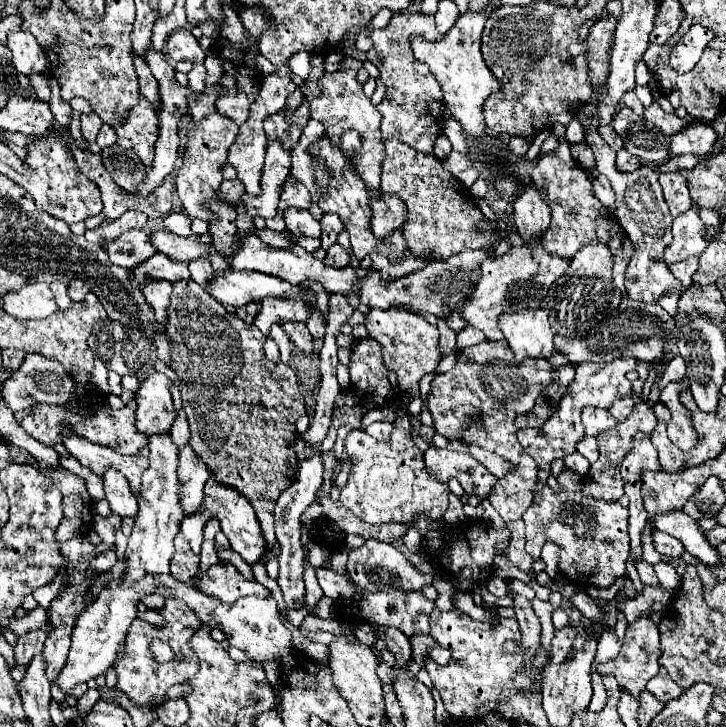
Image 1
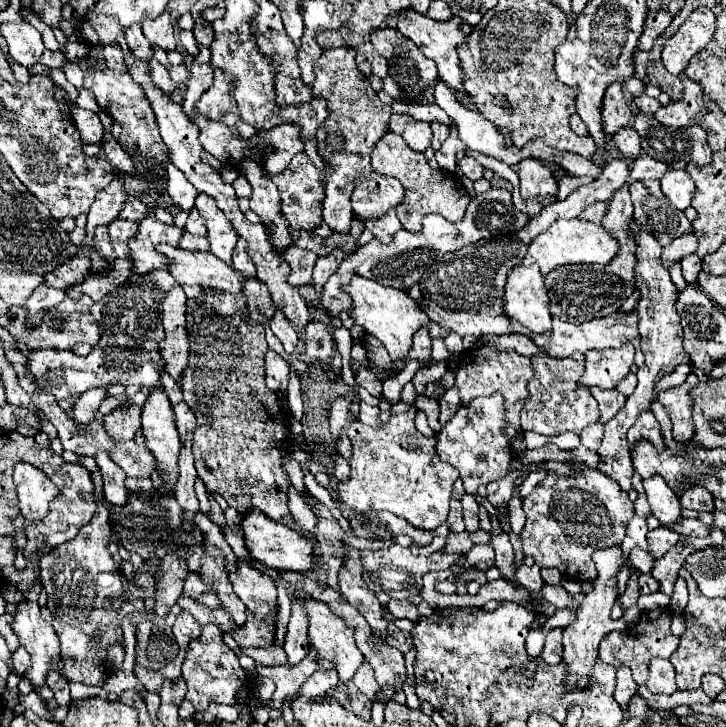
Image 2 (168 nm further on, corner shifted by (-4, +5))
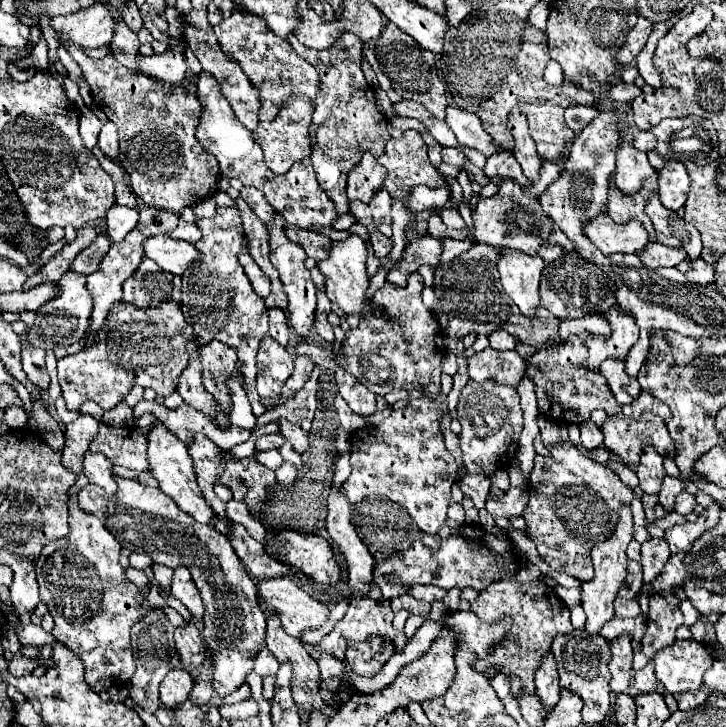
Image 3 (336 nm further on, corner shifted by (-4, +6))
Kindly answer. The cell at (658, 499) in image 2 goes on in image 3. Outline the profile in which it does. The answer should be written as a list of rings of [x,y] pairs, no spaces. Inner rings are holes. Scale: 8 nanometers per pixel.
[[[647,446],[643,450],[641,462],[637,466],[637,478],[639,478],[639,486],[645,494],[659,496],[659,488],[663,486],[665,470],[663,470],[663,458],[657,454],[657,450],[653,446]]]

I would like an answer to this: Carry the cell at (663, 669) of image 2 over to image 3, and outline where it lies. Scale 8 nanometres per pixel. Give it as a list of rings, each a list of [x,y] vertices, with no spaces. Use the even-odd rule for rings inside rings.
[[[647,662],[645,668],[635,674],[635,688],[643,694],[659,690],[659,680],[655,678],[655,664],[653,662]]]

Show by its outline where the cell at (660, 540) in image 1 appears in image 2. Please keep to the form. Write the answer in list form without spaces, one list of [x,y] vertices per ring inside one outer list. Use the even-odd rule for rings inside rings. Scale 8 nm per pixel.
[[[657,527],[647,533],[647,543],[649,543],[649,553],[653,561],[663,557],[675,543],[679,541],[679,533],[669,533],[665,527]]]

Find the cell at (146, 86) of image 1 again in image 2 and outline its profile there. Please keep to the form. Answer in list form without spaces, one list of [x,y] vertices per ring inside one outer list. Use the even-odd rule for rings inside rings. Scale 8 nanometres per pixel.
[[[131,25],[127,31],[125,31],[125,39],[127,39],[127,45],[131,51],[135,51],[135,55],[143,61],[149,61],[149,57],[153,57],[153,49],[151,49],[151,43],[143,37],[141,33],[141,25]]]

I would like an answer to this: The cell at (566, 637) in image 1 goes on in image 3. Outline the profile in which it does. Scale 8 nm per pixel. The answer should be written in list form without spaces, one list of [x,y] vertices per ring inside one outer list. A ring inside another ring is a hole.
[[[549,650],[547,656],[543,656],[537,672],[535,672],[535,686],[537,686],[537,696],[541,698],[543,706],[551,710],[559,702],[559,674],[557,674],[557,660],[553,652]]]

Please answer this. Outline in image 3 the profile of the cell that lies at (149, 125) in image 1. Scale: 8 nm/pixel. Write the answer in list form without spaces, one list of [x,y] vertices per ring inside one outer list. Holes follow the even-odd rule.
[[[67,44],[67,52],[81,66],[91,88],[91,98],[119,128],[121,168],[131,178],[131,190],[145,204],[181,212],[217,192],[219,164],[195,138],[201,104],[179,84],[161,84],[143,74],[133,74],[111,56],[91,58],[81,48]]]

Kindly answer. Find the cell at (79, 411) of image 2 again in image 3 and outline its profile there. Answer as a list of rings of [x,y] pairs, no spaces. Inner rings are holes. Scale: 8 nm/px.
[[[81,414],[65,428],[65,450],[61,462],[69,470],[79,470],[77,482],[69,494],[69,526],[71,532],[63,540],[49,542],[37,558],[37,582],[41,590],[41,602],[47,604],[49,614],[55,620],[51,634],[69,646],[85,660],[85,680],[95,692],[103,692],[111,686],[123,686],[135,674],[135,660],[129,642],[131,626],[151,610],[147,598],[125,588],[125,572],[119,564],[121,546],[111,532],[101,524],[97,516],[83,512],[77,504],[77,494],[89,484],[83,476],[83,456],[89,442],[97,436],[99,422],[91,414]]]

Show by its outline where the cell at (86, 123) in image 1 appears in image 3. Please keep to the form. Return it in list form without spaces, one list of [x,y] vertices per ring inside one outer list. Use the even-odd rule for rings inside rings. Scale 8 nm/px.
[[[83,106],[79,110],[79,130],[81,130],[81,138],[87,150],[91,150],[97,144],[97,136],[101,130],[101,120],[91,112],[91,108]]]

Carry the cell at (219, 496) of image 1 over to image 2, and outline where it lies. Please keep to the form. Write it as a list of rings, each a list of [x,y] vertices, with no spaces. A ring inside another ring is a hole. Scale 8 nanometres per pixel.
[[[249,513],[241,521],[241,527],[247,533],[247,549],[249,549],[251,557],[255,561],[263,563],[265,567],[271,567],[271,569],[277,569],[277,571],[289,569],[289,571],[297,571],[297,573],[317,569],[315,551],[313,551],[311,541],[305,535],[289,529],[287,525],[271,521],[267,517],[263,517],[263,513]]]

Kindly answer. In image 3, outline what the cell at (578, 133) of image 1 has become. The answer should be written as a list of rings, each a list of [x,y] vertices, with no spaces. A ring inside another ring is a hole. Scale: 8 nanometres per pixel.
[[[571,106],[565,112],[565,122],[575,134],[579,134],[595,116],[597,116],[597,108],[593,106]]]

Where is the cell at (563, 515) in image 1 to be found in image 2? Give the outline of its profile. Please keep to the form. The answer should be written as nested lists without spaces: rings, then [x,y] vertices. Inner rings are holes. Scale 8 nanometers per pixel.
[[[579,461],[567,463],[579,469],[579,479],[549,472],[533,493],[523,499],[523,511],[527,517],[521,531],[523,551],[525,555],[535,557],[539,567],[555,567],[569,579],[589,581],[595,577],[595,565],[591,561],[593,551],[621,545],[627,523],[635,513],[629,495],[621,491],[611,477]]]

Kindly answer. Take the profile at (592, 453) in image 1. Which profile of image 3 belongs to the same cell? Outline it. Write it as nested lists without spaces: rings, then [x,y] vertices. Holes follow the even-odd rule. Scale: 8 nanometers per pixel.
[[[593,422],[581,424],[581,444],[585,448],[599,448],[603,444],[603,430]]]

